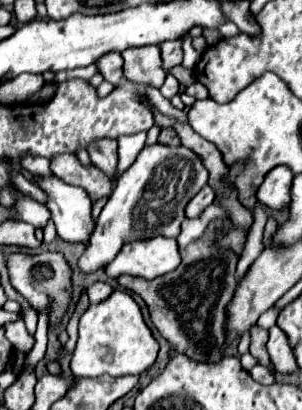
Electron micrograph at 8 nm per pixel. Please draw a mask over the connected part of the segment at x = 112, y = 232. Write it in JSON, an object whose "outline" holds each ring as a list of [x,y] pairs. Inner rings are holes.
{"outline":[[[158,142],[146,146],[138,154],[136,162],[126,172],[122,172],[110,200],[102,208],[96,230],[78,262],[80,270],[94,272],[104,268],[128,240],[144,240],[152,236],[176,238],[178,228],[186,218],[186,204],[206,186],[206,180],[208,172],[202,160],[198,160],[190,148],[182,148],[182,144],[178,148],[162,146]]]}

